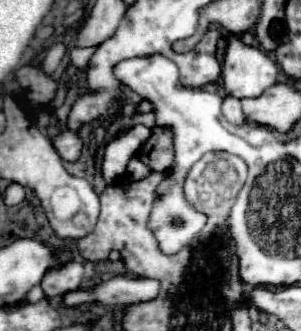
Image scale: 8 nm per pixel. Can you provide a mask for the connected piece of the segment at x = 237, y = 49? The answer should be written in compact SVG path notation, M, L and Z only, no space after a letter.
M227 36L221 82L235 98L257 98L277 82L275 60L259 46L243 44L241 36Z

